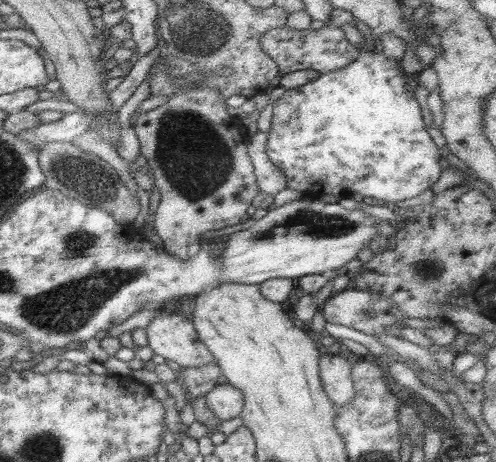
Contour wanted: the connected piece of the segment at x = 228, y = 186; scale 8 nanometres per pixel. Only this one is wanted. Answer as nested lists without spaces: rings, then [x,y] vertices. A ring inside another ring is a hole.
[[[203,86],[202,88],[181,88],[178,92],[175,92],[164,105],[160,105],[151,111],[141,113],[137,116],[136,124],[134,124],[134,130],[140,143],[140,152],[147,160],[147,167],[151,171],[151,174],[155,178],[155,186],[160,192],[160,206],[154,214],[154,231],[162,241],[164,242],[164,250],[168,255],[178,258],[180,261],[186,261],[188,258],[194,258],[199,255],[203,246],[201,243],[201,236],[211,230],[220,230],[233,225],[244,224],[251,222],[248,216],[248,208],[254,202],[254,198],[258,195],[259,186],[253,171],[253,162],[250,155],[247,153],[247,140],[248,132],[245,130],[244,122],[241,118],[231,116],[226,108],[227,101],[219,95],[219,89],[215,86]]]

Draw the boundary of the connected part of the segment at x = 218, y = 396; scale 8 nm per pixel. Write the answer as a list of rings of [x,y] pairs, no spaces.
[[[218,383],[207,394],[207,405],[222,421],[240,417],[244,403],[243,392],[230,383]]]

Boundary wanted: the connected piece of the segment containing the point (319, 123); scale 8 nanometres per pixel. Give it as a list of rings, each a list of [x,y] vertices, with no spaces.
[[[344,23],[339,26],[345,34],[346,40],[356,47],[359,47],[361,54],[350,64],[344,65],[336,71],[320,73],[315,79],[304,83],[303,85],[286,89],[281,98],[274,102],[273,117],[271,129],[267,138],[266,152],[269,159],[276,168],[286,177],[286,184],[292,190],[298,192],[312,192],[312,194],[322,194],[324,186],[330,186],[328,190],[340,190],[342,197],[355,196],[360,199],[370,201],[383,200],[384,202],[400,202],[406,199],[412,199],[420,196],[424,190],[432,188],[439,181],[442,174],[442,165],[440,164],[440,149],[432,141],[432,136],[426,130],[424,119],[422,119],[422,110],[420,104],[414,97],[414,91],[404,79],[404,71],[399,67],[399,62],[393,57],[388,57],[382,51],[374,53],[374,47],[365,42],[364,36],[356,28],[355,24]]]

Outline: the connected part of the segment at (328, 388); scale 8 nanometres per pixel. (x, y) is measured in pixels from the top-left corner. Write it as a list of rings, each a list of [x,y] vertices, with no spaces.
[[[323,353],[319,360],[320,378],[323,389],[334,405],[348,404],[354,396],[354,383],[351,377],[353,358],[347,353],[332,356]]]

